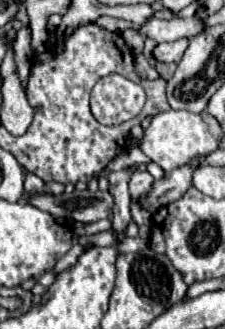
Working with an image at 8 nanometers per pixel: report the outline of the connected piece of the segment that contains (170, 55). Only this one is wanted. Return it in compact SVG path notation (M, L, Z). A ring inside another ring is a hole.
M177 39L177 41L171 41L171 43L159 43L155 49L153 49L153 57L157 61L163 61L163 63L179 63L185 49L187 49L187 39Z

